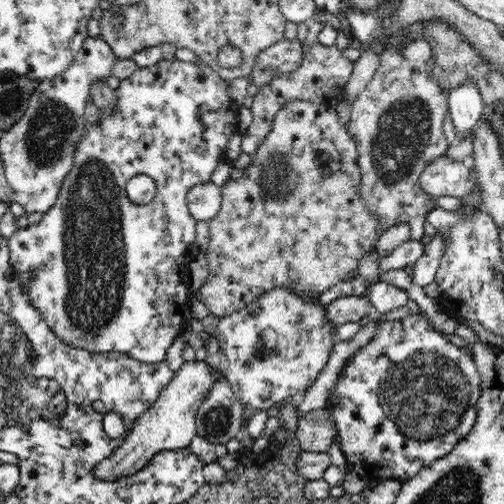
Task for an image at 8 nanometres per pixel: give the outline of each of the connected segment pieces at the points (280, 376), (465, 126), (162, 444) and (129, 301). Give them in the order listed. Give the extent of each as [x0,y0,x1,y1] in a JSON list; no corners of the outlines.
[[212,287,336,410],[447,83,485,141],[91,361,215,482],[9,57,237,363]]

